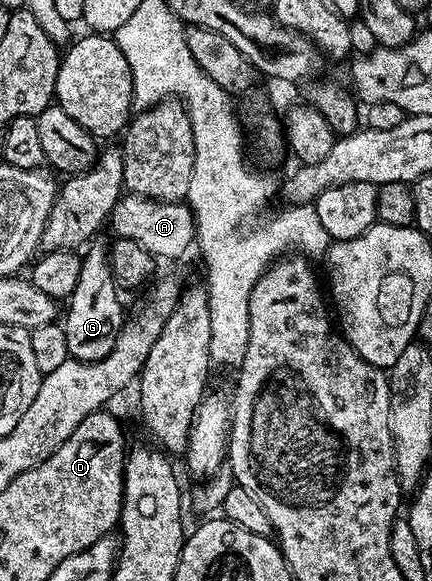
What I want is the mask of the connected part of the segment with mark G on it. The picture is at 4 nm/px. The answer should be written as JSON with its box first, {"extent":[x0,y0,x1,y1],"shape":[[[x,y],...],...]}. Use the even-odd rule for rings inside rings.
{"extent":[61,242,125,363],"shape":[[[92,242],[82,252],[81,273],[77,276],[71,298],[66,300],[65,314],[61,319],[68,356],[82,363],[96,363],[109,357],[125,322],[123,303],[119,300],[121,288],[115,284],[111,268],[111,253],[106,242],[99,242]]]}

